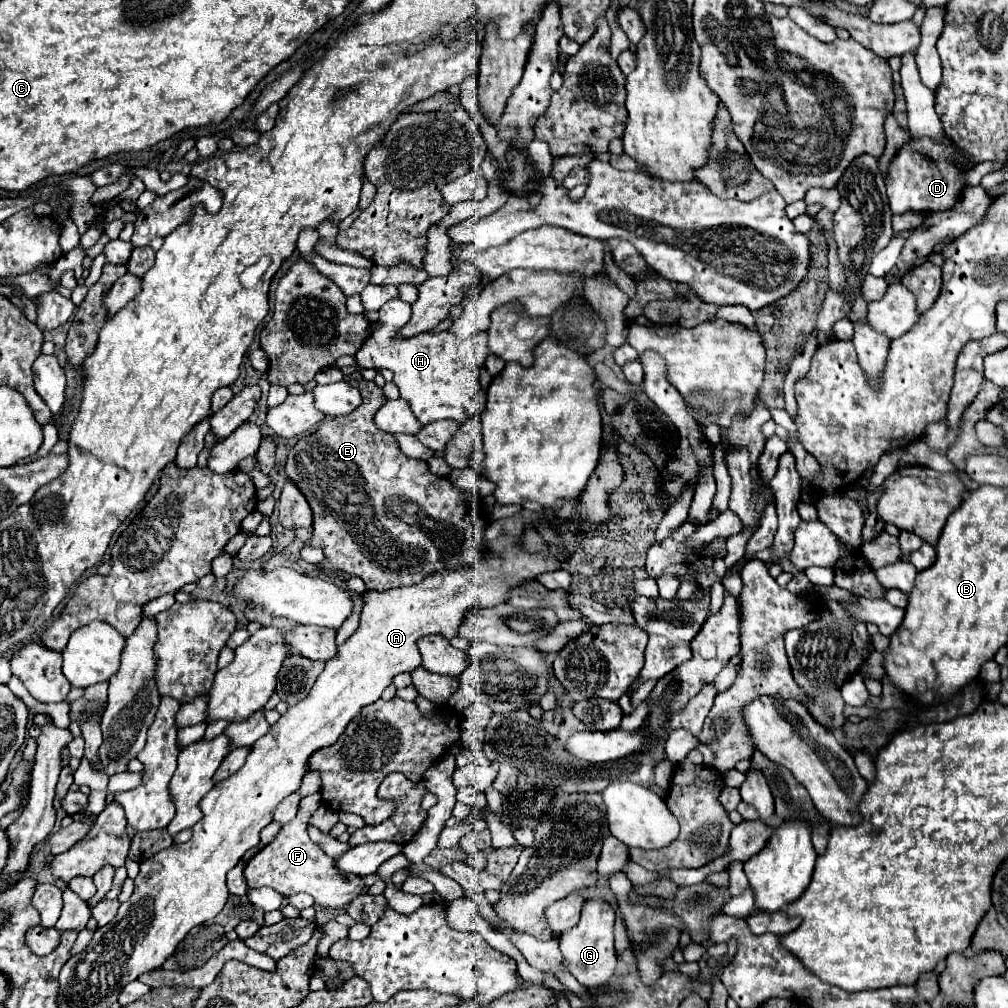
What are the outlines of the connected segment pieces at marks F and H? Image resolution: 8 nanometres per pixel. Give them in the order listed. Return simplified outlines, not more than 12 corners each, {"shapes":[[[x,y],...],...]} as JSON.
{"shapes":[[[321,794],[245,868],[249,888],[345,908],[365,888],[307,834]],[[451,330],[363,344],[361,368],[391,370],[421,424],[485,410]]]}

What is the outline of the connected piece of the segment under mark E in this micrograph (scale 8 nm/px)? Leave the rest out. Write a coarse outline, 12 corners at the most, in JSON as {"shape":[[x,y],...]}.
{"shape":[[385,396],[289,450],[323,574],[369,590],[471,564],[463,490],[375,426]]}

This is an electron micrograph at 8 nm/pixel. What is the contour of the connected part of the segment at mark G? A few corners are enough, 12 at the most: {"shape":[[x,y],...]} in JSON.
{"shape":[[591,898],[559,934],[563,964],[585,988],[615,972],[615,910]]}

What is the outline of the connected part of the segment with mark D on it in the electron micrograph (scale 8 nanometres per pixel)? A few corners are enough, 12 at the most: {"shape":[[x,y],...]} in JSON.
{"shape":[[933,140],[891,160],[893,214],[949,210],[963,168]]}

